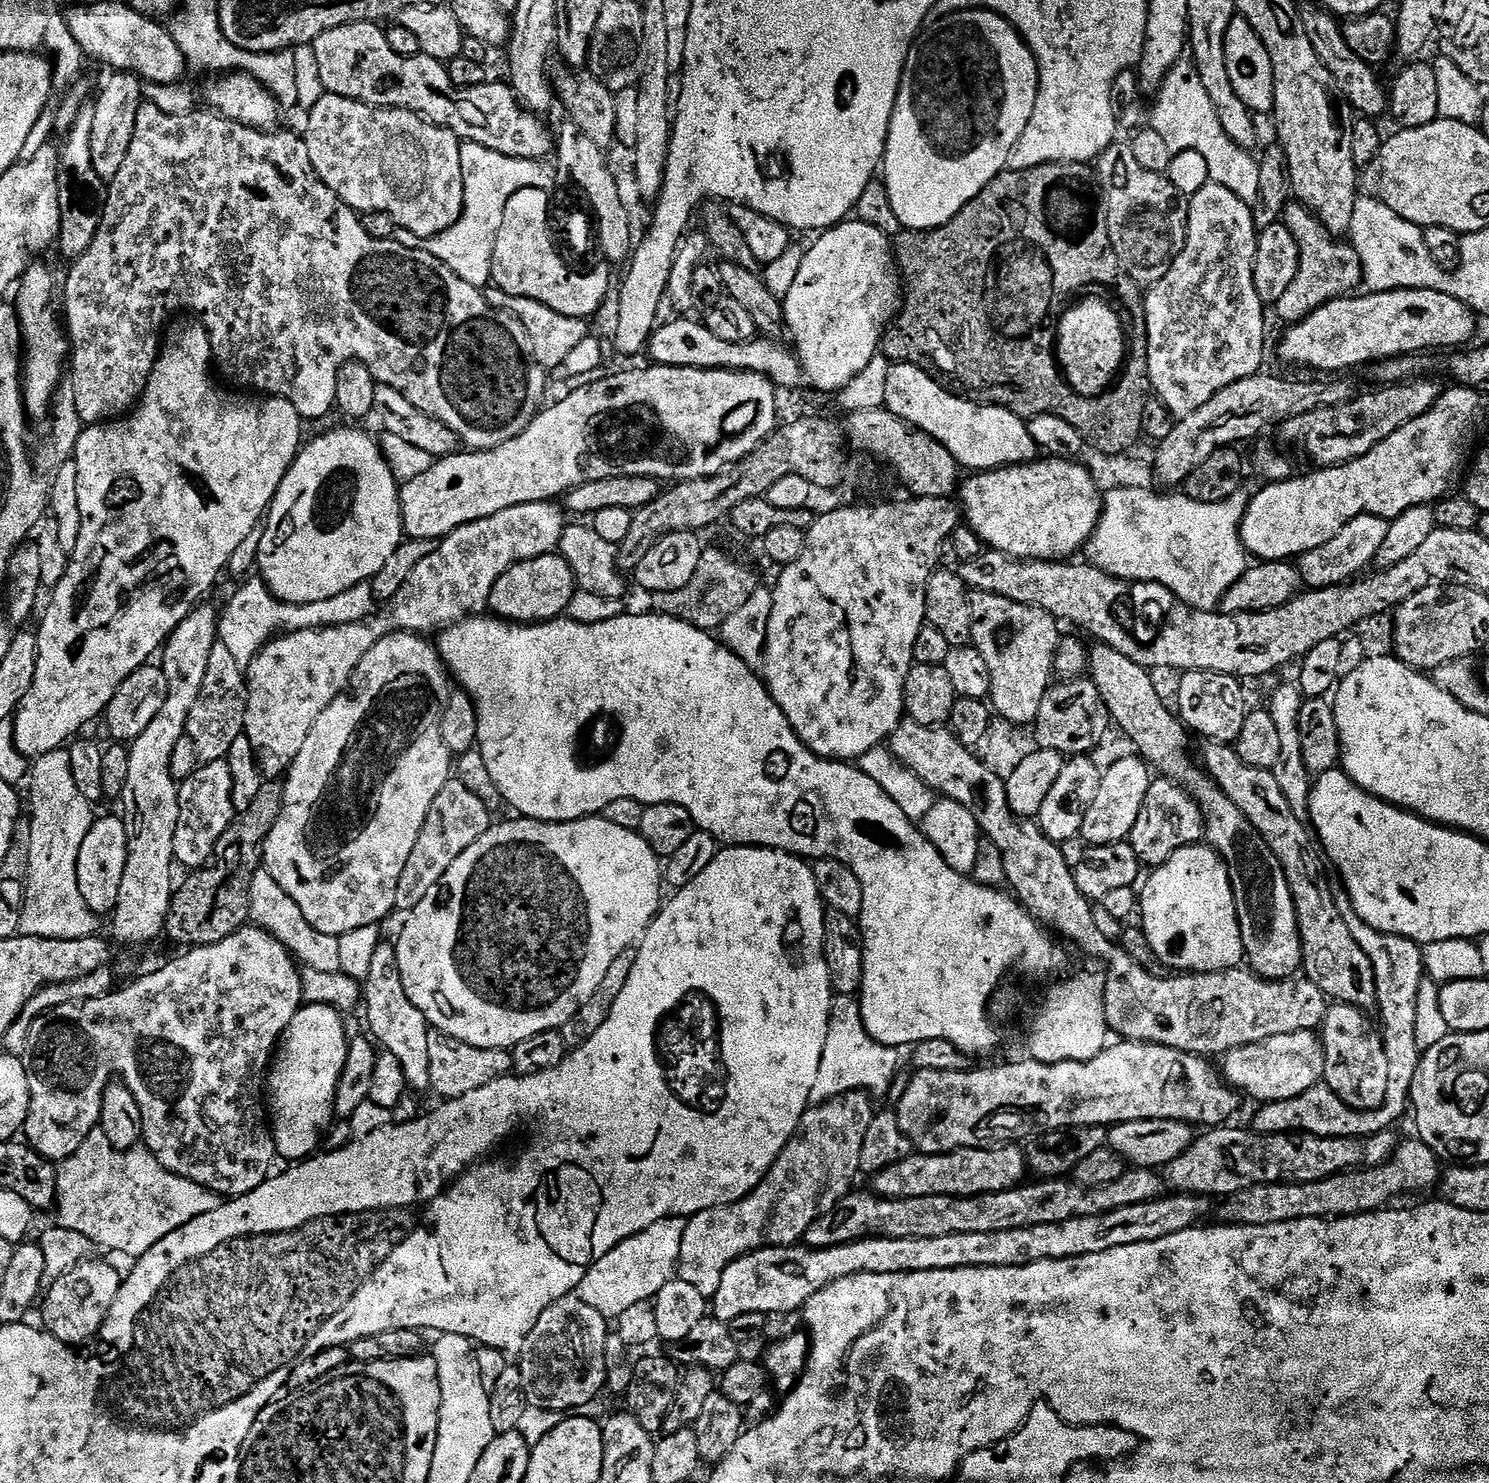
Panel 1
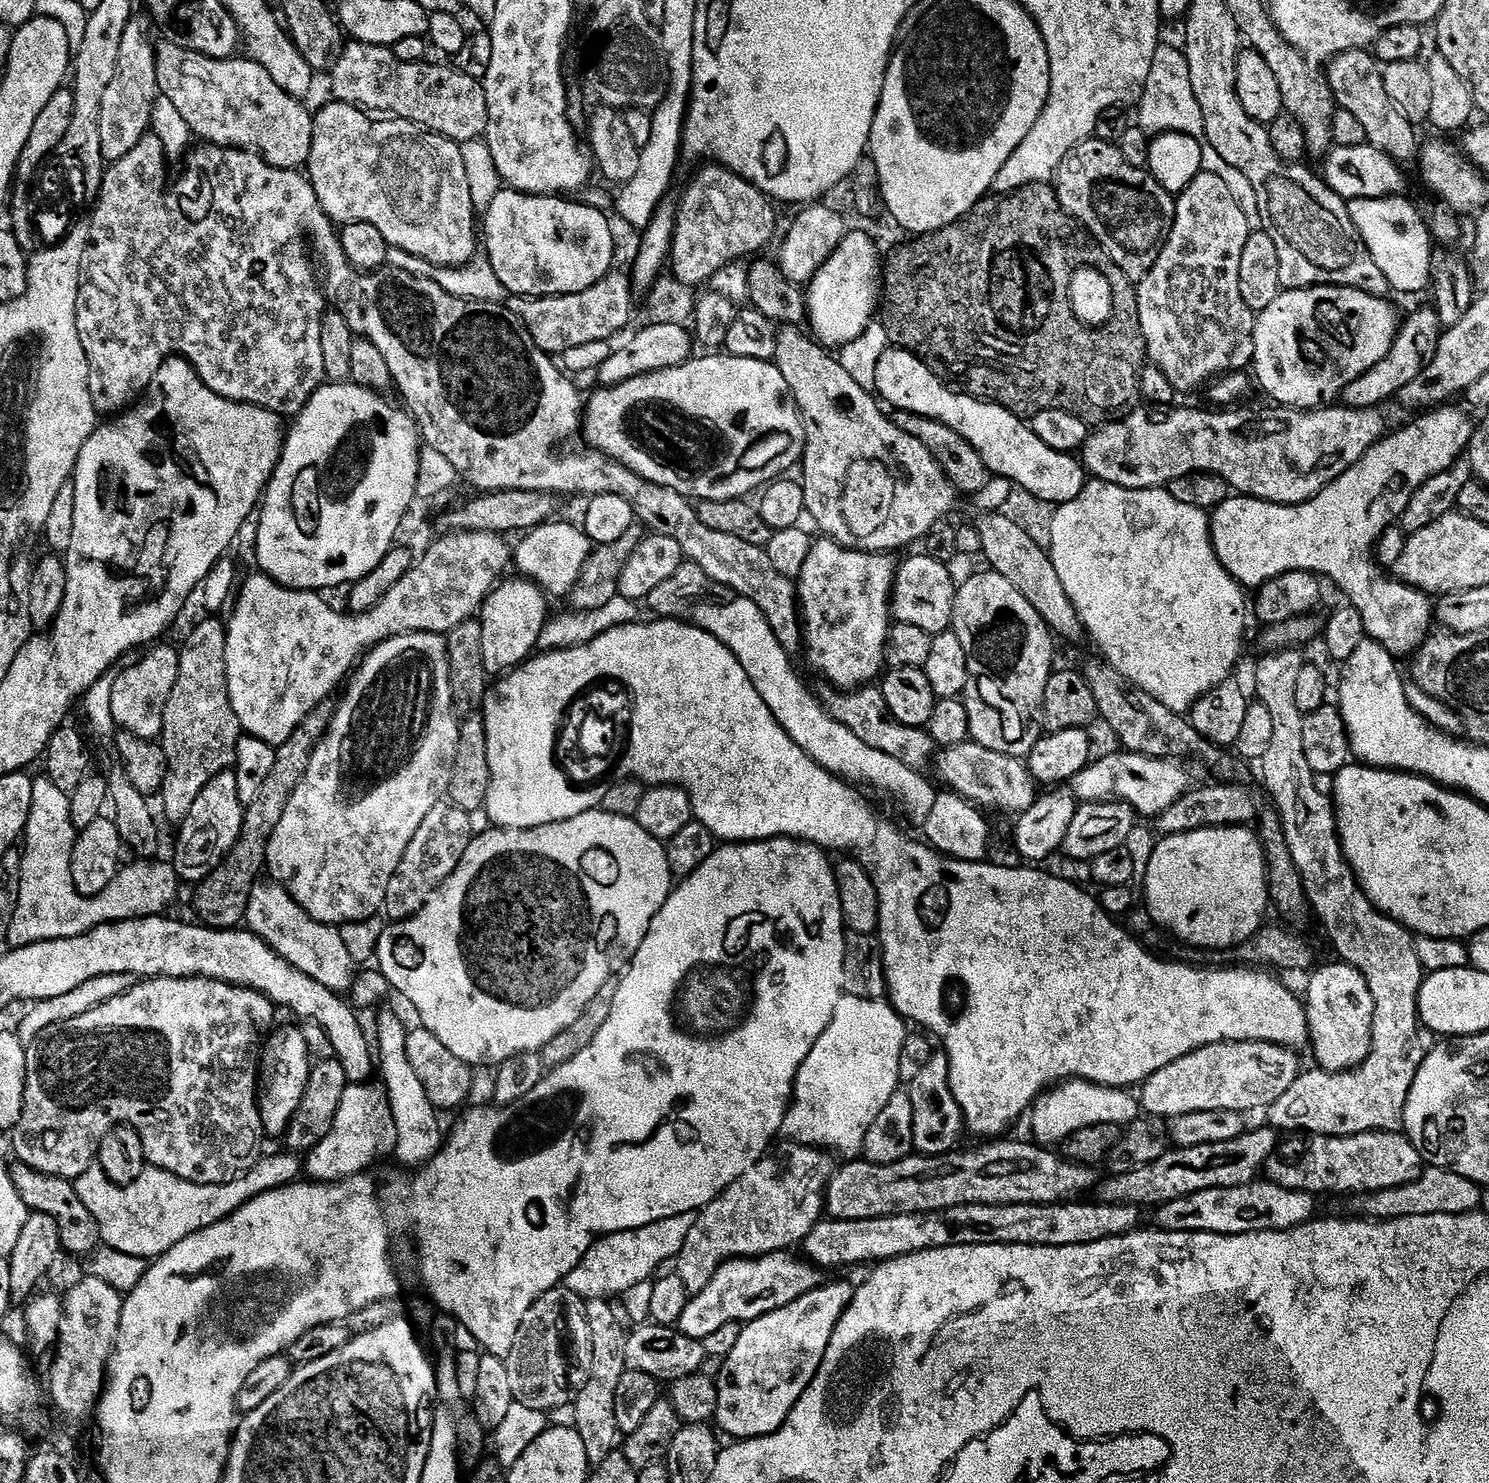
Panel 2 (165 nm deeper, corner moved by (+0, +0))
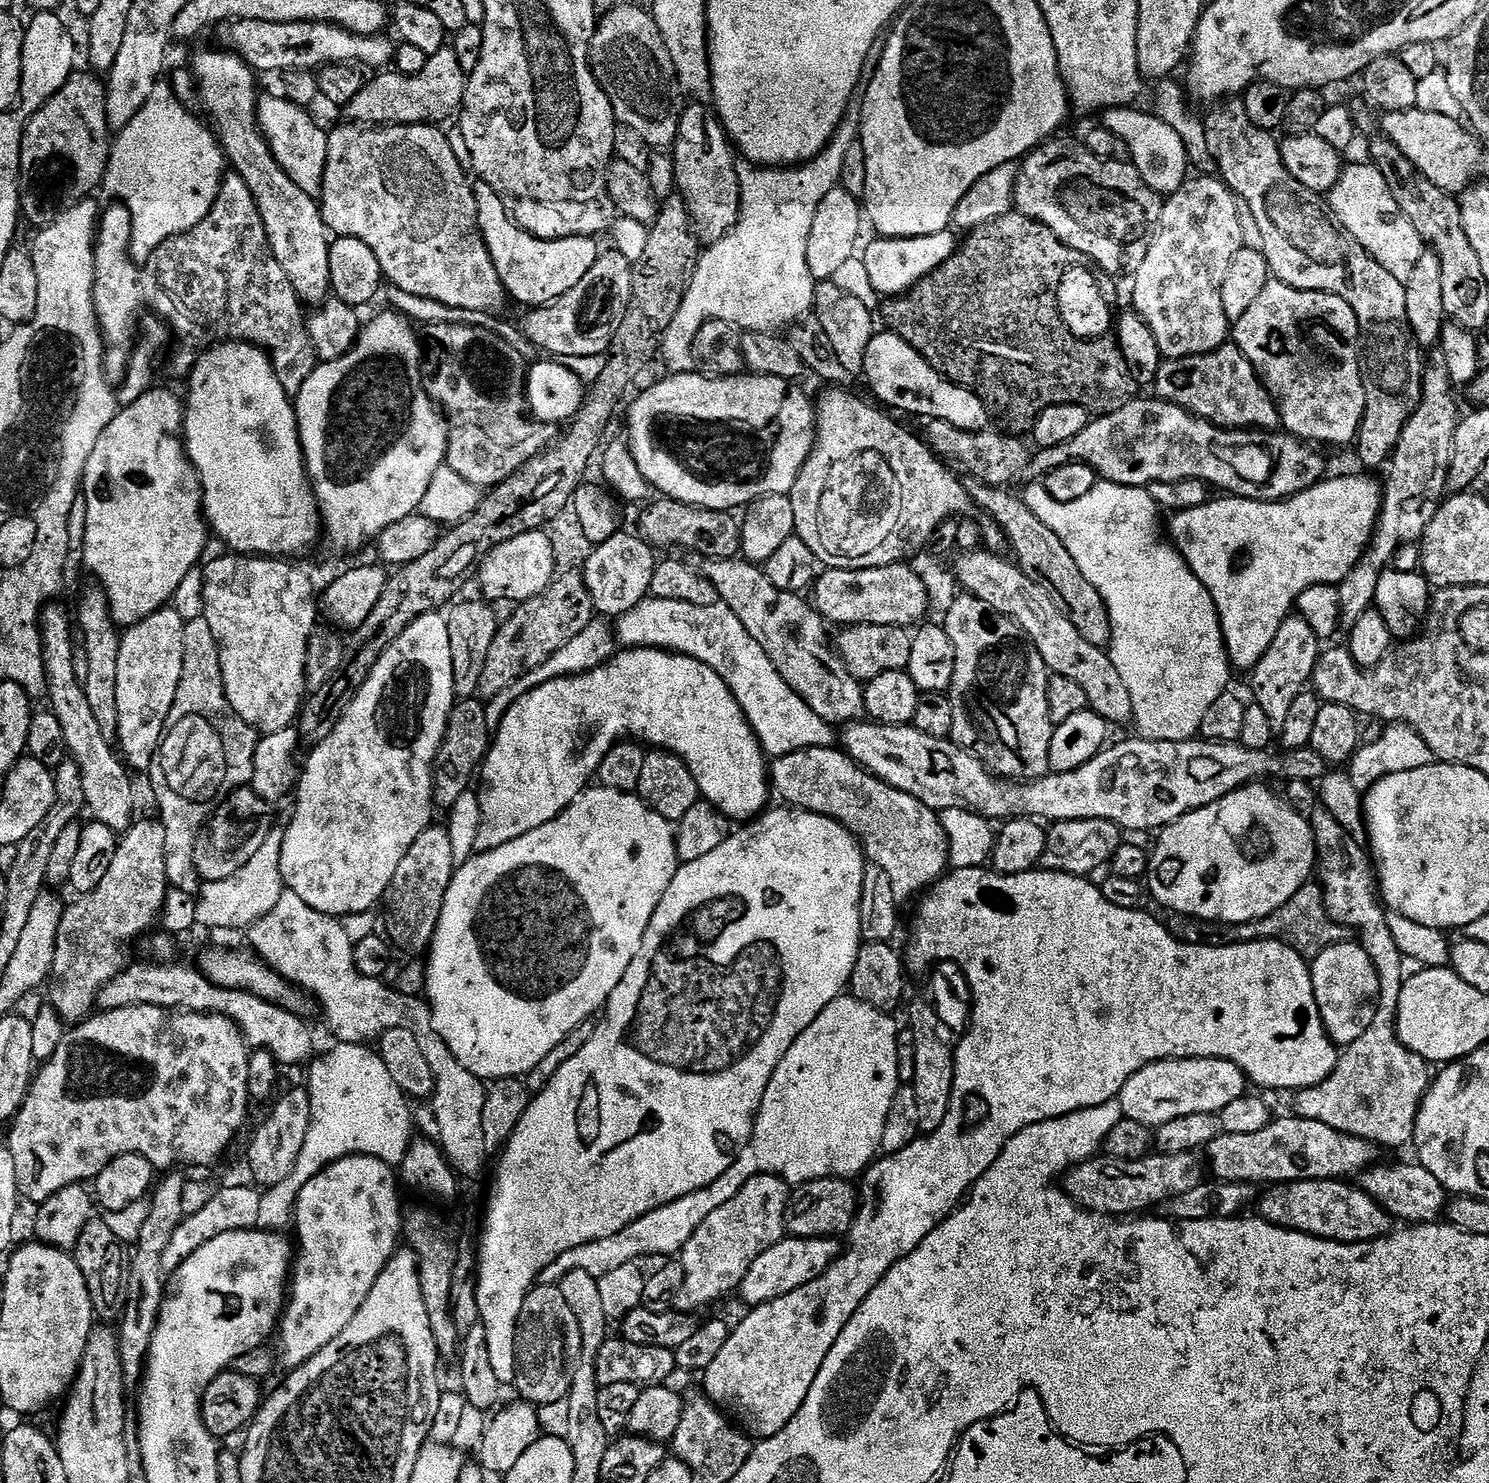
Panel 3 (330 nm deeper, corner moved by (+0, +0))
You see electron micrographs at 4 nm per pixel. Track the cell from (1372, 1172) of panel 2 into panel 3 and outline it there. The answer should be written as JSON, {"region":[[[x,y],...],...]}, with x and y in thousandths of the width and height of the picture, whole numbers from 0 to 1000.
{"region":[[[925,784],[917,787],[913,791],[912,800],[923,811],[927,812],[936,823],[942,824],[944,826],[961,825],[968,822],[971,815],[971,802],[960,789],[958,789],[953,784],[948,785],[929,785]]]}

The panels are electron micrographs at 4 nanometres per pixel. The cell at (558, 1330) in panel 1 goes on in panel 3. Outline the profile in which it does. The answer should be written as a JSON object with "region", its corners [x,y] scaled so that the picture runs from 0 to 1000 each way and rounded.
{"region":[[[361,865],[355,871],[355,875],[351,878],[351,886],[348,886],[345,936],[349,938],[349,943],[359,948],[381,944],[390,908],[388,889],[385,889],[383,881],[380,881],[376,868]]]}

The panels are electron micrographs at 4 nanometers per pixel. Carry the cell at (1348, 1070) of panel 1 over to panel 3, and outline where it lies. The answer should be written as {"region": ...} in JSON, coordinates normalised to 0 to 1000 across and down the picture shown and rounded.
{"region":[[[901,635],[889,639],[880,648],[882,673],[885,676],[887,686],[895,704],[905,705],[912,703],[920,689],[923,689],[924,674],[927,672],[925,657],[920,643],[912,635]]]}

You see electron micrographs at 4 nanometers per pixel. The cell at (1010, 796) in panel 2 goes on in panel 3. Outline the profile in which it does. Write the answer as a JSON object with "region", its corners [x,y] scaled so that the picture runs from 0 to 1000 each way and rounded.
{"region":[[[573,487],[569,489],[566,494],[566,506],[570,508],[570,510],[574,515],[578,515],[582,520],[589,523],[592,527],[617,538],[617,541],[625,543],[630,549],[635,546],[651,546],[665,554],[674,554],[680,552],[695,552],[698,554],[737,552],[748,554],[754,560],[758,560],[758,558],[760,561],[771,561],[773,558],[781,560],[798,548],[817,541],[829,531],[852,525],[849,523],[860,523],[860,527],[862,527],[874,526],[883,529],[893,520],[893,515],[888,511],[888,508],[885,508],[880,503],[860,506],[860,508],[857,508],[856,506],[838,505],[832,500],[818,502],[816,499],[808,498],[794,500],[762,498],[763,499],[755,499],[753,502],[747,501],[742,504],[734,512],[729,514],[729,517],[721,521],[707,521],[695,526],[683,527],[669,523],[657,510],[640,502],[639,498],[625,498],[625,495],[619,495],[612,490]]]}

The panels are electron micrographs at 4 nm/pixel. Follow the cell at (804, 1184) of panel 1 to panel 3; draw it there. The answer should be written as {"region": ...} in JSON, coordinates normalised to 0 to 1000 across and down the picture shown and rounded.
{"region":[[[511,792],[505,793],[488,811],[480,815],[456,845],[456,852],[459,853],[459,864],[458,870],[454,873],[453,884],[467,886],[469,882],[483,874],[494,872],[506,848],[527,835],[527,819],[529,817],[530,808],[530,799],[523,793]]]}

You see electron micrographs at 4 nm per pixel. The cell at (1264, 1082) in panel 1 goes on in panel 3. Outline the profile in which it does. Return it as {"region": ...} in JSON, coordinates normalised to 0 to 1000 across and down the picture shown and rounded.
{"region":[[[776,715],[760,726],[756,732],[754,732],[751,741],[756,755],[767,757],[776,762],[797,751],[819,751],[823,746],[826,746],[826,743],[829,743],[829,740],[836,738],[835,731],[837,732],[835,723],[825,715]]]}

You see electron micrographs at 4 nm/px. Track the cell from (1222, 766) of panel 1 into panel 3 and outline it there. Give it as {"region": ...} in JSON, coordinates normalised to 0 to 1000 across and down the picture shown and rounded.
{"region":[[[663,371],[645,372],[642,378],[641,388],[643,394],[649,401],[662,406],[668,411],[680,416],[700,441],[701,448],[704,454],[719,457],[727,463],[729,467],[731,477],[736,480],[745,489],[758,488],[760,486],[760,474],[756,463],[754,463],[754,457],[747,450],[747,443],[743,439],[727,430],[724,425],[721,425],[721,419],[705,406],[705,401],[700,398],[685,384],[684,380],[679,377],[674,378],[674,374]]]}

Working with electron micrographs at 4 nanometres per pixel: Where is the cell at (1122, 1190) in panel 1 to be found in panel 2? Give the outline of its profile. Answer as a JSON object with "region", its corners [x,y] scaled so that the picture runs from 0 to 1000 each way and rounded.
{"region":[[[848,759],[842,762],[836,762],[831,767],[826,767],[826,770],[813,770],[813,773],[799,773],[799,774],[788,773],[778,781],[778,784],[772,784],[772,786],[764,786],[758,790],[750,790],[749,793],[739,798],[737,801],[738,808],[742,812],[764,812],[766,813],[778,813],[783,811],[788,811],[788,808],[797,808],[797,805],[805,805],[805,802],[813,802],[815,800],[834,800],[839,798],[849,790],[849,784],[854,780],[858,779],[858,761]]]}

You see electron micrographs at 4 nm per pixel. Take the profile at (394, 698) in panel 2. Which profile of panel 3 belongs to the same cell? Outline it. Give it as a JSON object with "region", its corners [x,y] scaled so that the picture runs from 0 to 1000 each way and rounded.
{"region":[[[295,412],[285,413],[270,425],[269,430],[259,440],[256,440],[246,460],[243,460],[243,463],[234,474],[234,477],[230,481],[227,490],[224,490],[222,498],[212,502],[208,506],[210,508],[208,508],[207,513],[205,515],[203,513],[203,520],[200,523],[200,531],[197,534],[199,548],[197,549],[196,554],[192,556],[191,567],[188,569],[188,586],[193,601],[200,603],[200,606],[203,606],[206,611],[211,611],[211,614],[226,619],[240,618],[242,615],[249,616],[250,612],[252,610],[253,612],[257,608],[258,601],[262,597],[262,592],[265,592],[265,587],[267,585],[267,581],[270,581],[270,576],[273,576],[273,573],[278,569],[278,565],[281,565],[281,562],[283,562],[283,560],[286,560],[291,555],[290,514],[293,513],[293,509],[298,500],[301,482],[307,471],[305,465],[305,450],[302,444],[301,419]]]}

